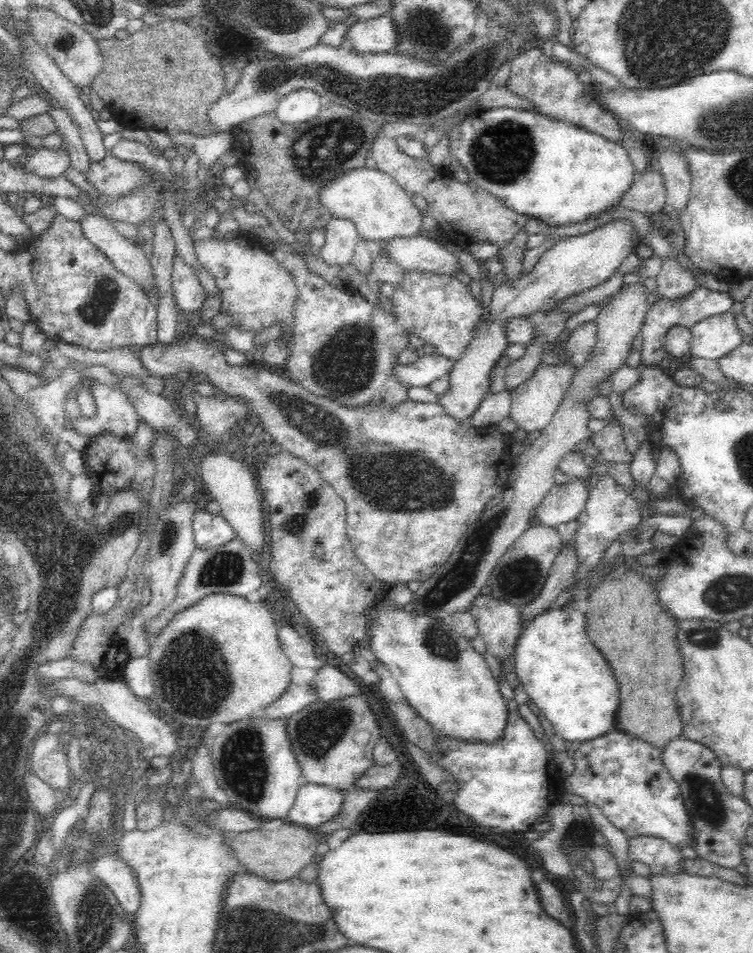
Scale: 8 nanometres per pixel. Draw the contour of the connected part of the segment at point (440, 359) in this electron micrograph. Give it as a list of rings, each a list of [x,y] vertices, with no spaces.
[[[434,352],[425,354],[406,366],[398,364],[397,372],[410,386],[429,386],[430,382],[446,377],[454,366],[454,359]]]

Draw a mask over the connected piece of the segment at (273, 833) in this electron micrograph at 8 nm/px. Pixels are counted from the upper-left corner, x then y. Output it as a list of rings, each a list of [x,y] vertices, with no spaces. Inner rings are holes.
[[[287,821],[276,830],[256,829],[231,833],[231,836],[227,835],[226,839],[234,847],[234,853],[238,859],[246,863],[250,874],[269,881],[283,881],[298,877],[298,874],[314,860],[318,844],[324,841],[324,836],[320,835],[315,828]]]

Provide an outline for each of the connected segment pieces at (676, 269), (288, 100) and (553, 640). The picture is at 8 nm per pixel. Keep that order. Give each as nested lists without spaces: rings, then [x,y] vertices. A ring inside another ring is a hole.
[[[668,257],[663,261],[664,264],[656,277],[657,292],[668,302],[682,302],[699,286],[694,277],[678,264],[676,258]]]
[[[296,89],[280,102],[277,118],[285,124],[296,124],[311,120],[321,110],[321,96],[310,89]]]
[[[570,604],[552,606],[526,623],[515,646],[514,662],[522,688],[552,722],[558,738],[588,741],[617,728],[620,684],[604,653],[590,639],[585,614]]]

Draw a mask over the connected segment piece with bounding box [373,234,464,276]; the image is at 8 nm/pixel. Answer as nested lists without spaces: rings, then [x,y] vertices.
[[[416,235],[410,238],[396,237],[390,241],[373,244],[380,250],[387,250],[405,271],[422,269],[430,272],[454,275],[464,272],[460,258],[448,252],[434,239]]]

